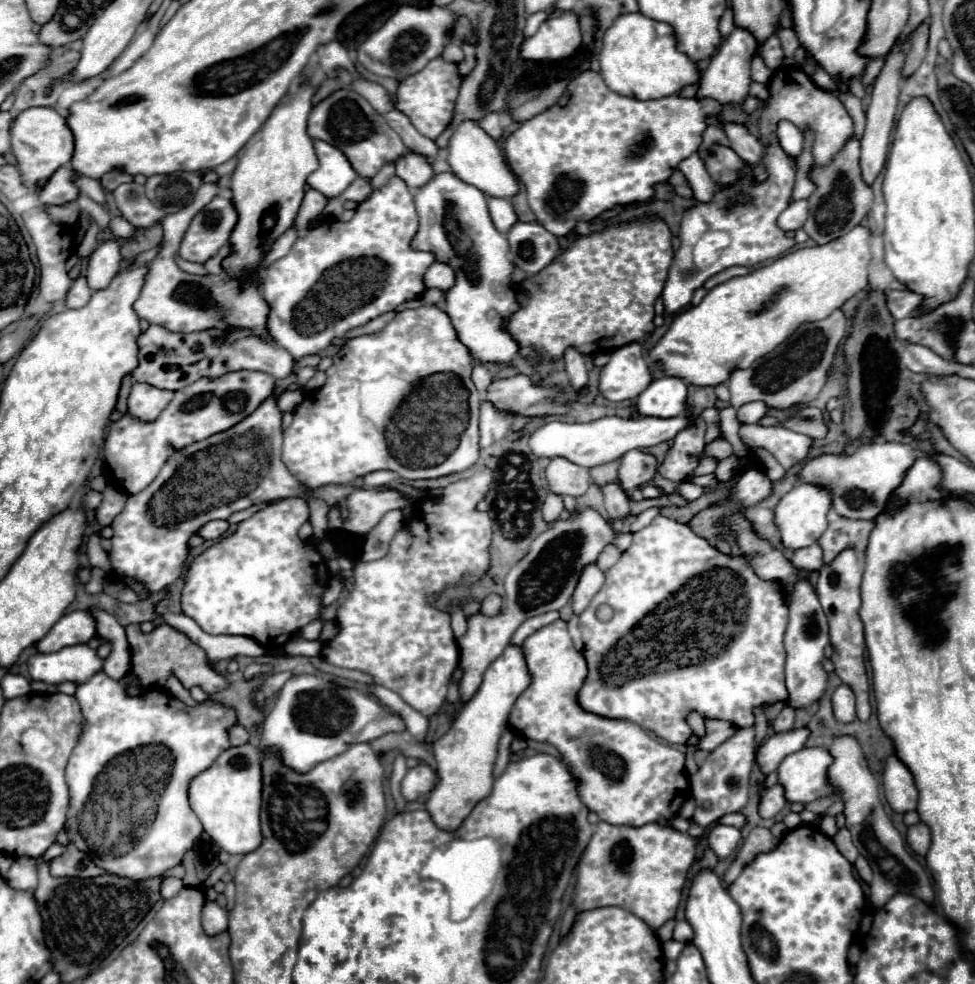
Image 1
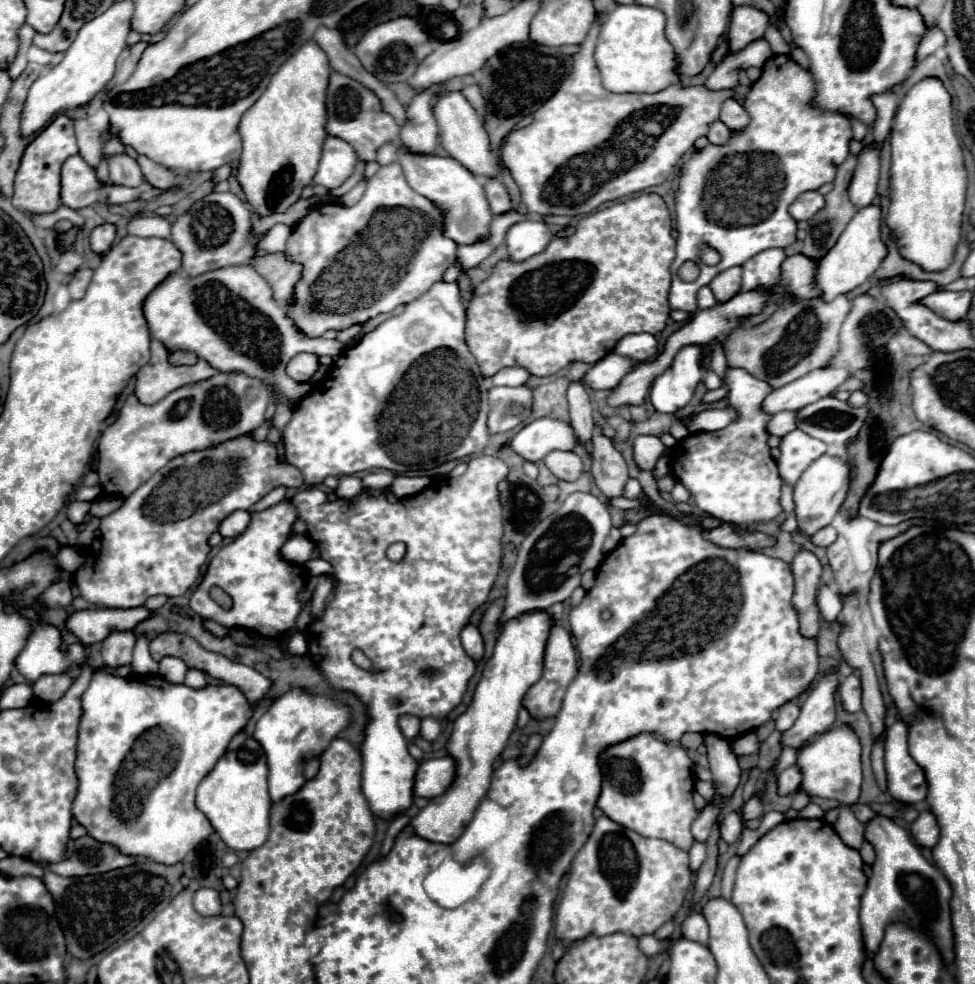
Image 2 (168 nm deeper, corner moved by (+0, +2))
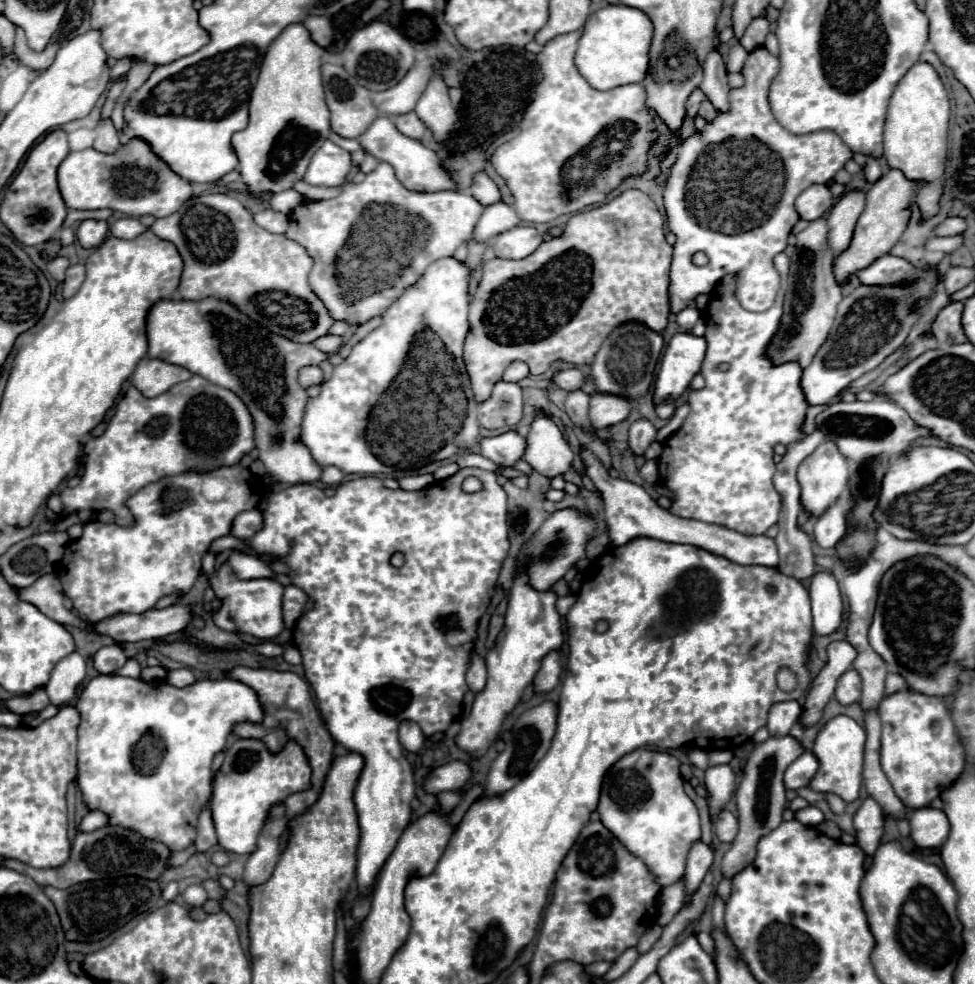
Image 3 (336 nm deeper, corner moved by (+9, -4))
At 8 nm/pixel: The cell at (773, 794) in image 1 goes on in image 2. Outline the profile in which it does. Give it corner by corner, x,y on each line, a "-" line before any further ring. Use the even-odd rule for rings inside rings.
795,765
787,767
783,773
777,775
777,795
791,795
791,793
795,793
799,783
801,783
799,769

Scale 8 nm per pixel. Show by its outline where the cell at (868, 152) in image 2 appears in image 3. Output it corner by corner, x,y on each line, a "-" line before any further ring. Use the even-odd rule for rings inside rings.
848,191
840,197
840,201
828,213
828,247
834,255
834,261
842,251
848,249
854,225
864,209
864,193
862,191

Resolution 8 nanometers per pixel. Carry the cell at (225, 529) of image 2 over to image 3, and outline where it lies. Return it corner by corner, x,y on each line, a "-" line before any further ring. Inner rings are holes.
250,509
250,511
242,511
234,519
232,535
238,537
238,539
250,539
260,529
262,529
262,511
260,509

